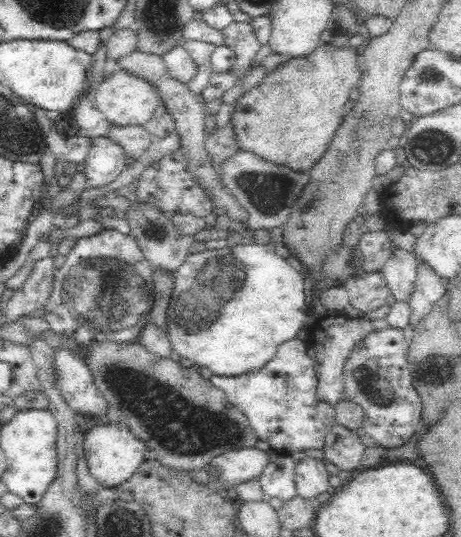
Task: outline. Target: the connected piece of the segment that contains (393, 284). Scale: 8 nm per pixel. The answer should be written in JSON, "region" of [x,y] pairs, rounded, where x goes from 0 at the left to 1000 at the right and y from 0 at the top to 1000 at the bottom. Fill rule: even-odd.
{"region":[[[850,464],[848,477],[829,495],[829,516],[839,525],[857,561],[885,562],[898,540],[907,484],[898,471]]]}

